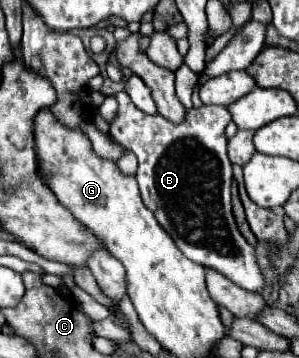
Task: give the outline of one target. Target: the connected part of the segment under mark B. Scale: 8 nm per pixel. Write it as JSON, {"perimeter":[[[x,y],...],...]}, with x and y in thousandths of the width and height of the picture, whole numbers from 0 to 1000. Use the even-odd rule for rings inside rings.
{"perimeter":[[[395,257],[388,279],[401,302],[395,330],[368,346],[368,374],[462,441],[455,503],[482,575],[522,603],[622,721],[749,765],[829,816],[876,821],[890,788],[856,704],[816,670],[776,603],[776,492],[749,380],[749,358],[776,335],[769,313],[749,296],[669,296],[629,307],[615,346],[575,346],[535,318],[502,324],[462,307],[421,257]]]}

